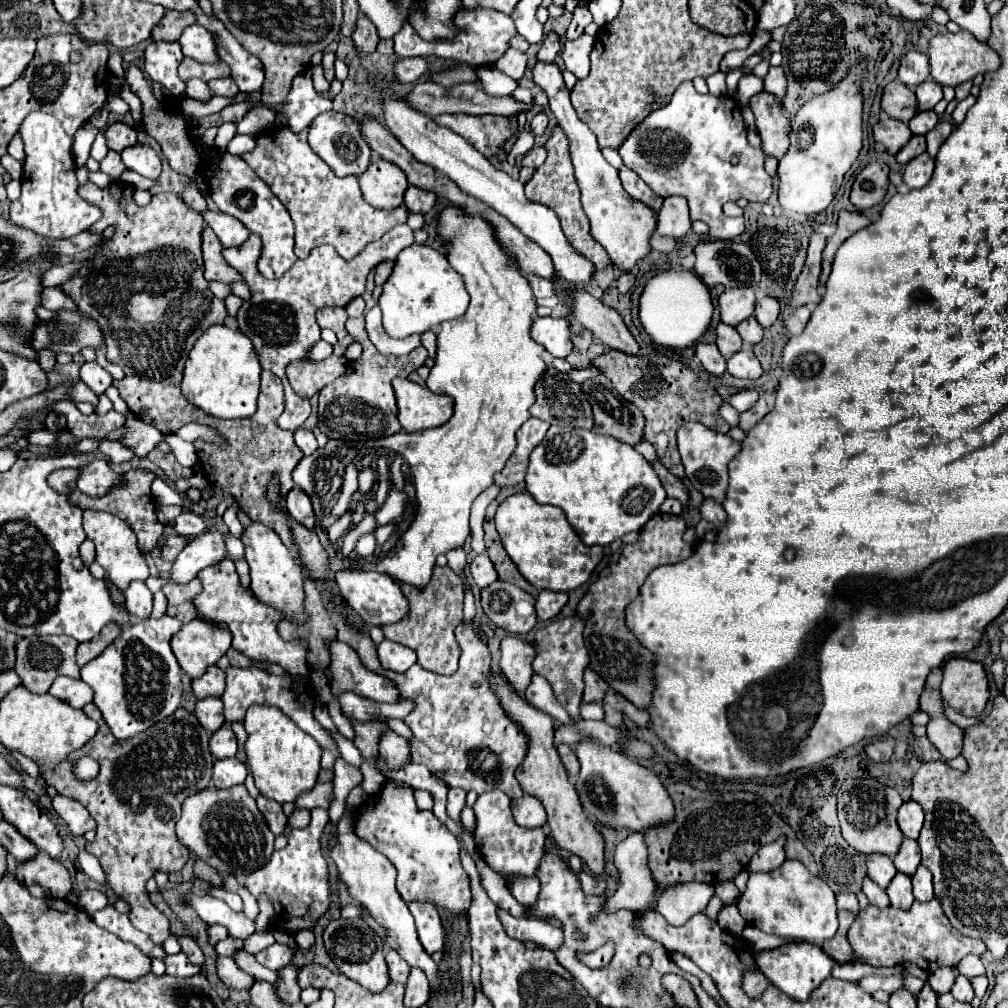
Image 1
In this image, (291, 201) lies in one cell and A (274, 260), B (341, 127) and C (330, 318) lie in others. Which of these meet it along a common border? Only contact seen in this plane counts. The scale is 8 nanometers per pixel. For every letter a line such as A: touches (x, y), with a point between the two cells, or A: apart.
A: touches (276, 198)
B: touches (324, 160)
C: apart

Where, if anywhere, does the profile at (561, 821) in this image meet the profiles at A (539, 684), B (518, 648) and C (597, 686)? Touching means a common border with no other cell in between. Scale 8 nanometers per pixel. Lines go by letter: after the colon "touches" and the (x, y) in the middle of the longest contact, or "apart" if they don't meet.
A: touches (537, 708)
B: touches (510, 682)
C: apart

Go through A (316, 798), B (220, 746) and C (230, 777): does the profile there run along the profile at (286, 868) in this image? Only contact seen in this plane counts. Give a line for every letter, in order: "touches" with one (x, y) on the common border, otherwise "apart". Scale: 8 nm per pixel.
A: touches (319, 807)
B: apart
C: apart

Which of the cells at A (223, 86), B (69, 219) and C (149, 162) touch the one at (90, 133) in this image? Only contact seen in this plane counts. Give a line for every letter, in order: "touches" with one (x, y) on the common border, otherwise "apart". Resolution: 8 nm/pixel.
A: apart
B: touches (73, 152)
C: apart

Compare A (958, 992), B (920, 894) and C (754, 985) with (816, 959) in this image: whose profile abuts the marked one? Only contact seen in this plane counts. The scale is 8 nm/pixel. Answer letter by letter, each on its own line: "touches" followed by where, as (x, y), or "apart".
A: apart
B: apart
C: touches (765, 975)

